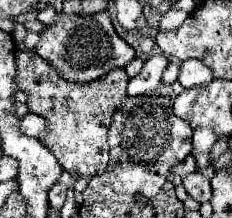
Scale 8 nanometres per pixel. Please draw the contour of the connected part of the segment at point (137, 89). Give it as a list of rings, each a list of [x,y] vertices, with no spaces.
[[[153,55],[143,63],[141,73],[137,73],[133,79],[129,79],[129,87],[127,87],[127,95],[135,97],[135,95],[151,95],[157,85],[161,83],[161,73],[165,71],[165,67],[169,65],[167,57],[163,55]]]

